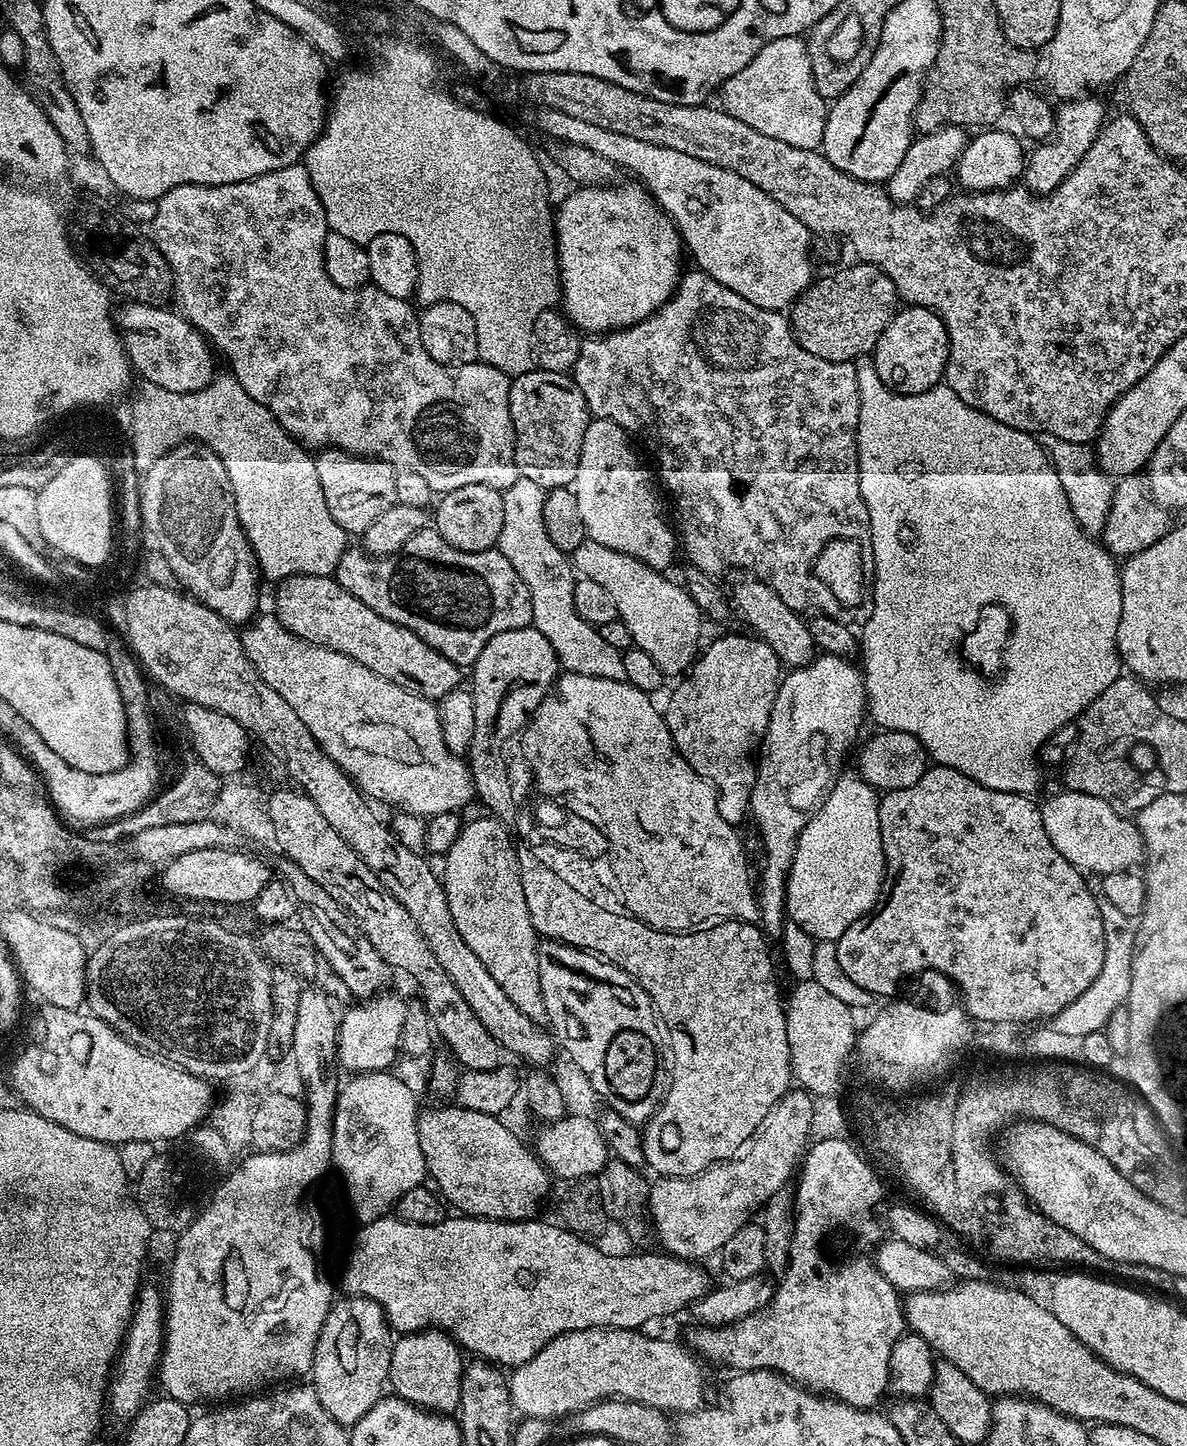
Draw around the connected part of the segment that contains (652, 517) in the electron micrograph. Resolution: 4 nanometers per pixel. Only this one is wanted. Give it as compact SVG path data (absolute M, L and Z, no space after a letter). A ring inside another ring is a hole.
M589 419L586 438L582 438L582 454L578 458L578 474L574 485L584 534L589 540L602 542L602 546L610 546L610 550L618 550L622 554L638 558L650 569L668 570L664 568L671 566L676 552L678 556L678 536L673 525L671 528L664 517L664 508L660 505L659 494L656 493L657 481L651 471L648 473L644 469L639 454L632 449L632 443L633 437L613 420Z

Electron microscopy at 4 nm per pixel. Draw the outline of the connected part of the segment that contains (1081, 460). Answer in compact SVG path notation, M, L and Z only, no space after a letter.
M1045 432L1039 433L1037 440L1047 453L1055 468L1055 473L1058 474L1058 480L1062 483L1066 497L1068 497L1071 513L1074 514L1080 528L1093 538L1101 535L1106 515L1110 510L1114 484L1111 477L1099 468L1095 461L1093 449L1089 445L1063 441L1062 438Z

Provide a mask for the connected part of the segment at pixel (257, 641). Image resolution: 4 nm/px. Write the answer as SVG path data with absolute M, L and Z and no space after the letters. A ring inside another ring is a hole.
M274 614L257 615L240 632L240 641L246 650L246 658L250 658L262 682L266 682L270 690L278 690L278 694L294 706L294 714L306 722L306 730L314 734L318 746L322 746L324 753L352 777L365 796L389 804L396 812L425 818L456 812L468 799L473 799L472 772L467 763L446 746L442 738L440 710L433 701L410 690L402 690L402 686L394 686L394 682L386 682L386 678L374 674L374 670L366 670L362 662L346 654L290 634Z

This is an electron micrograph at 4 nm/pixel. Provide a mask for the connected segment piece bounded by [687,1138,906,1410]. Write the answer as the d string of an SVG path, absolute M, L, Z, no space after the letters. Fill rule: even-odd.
M845 1138L836 1141L818 1141L805 1151L802 1163L798 1168L798 1175L794 1180L794 1199L796 1201L796 1221L794 1222L794 1238L790 1246L790 1258L788 1259L788 1271L779 1277L776 1294L767 1301L765 1307L760 1311L750 1314L733 1324L727 1324L725 1328L705 1328L703 1326L693 1327L693 1332L689 1334L687 1343L691 1351L697 1357L705 1361L713 1360L716 1364L725 1364L736 1372L753 1372L763 1368L771 1368L773 1372L778 1372L782 1376L787 1376L789 1381L807 1388L808 1391L832 1397L833 1400L841 1400L855 1408L875 1409L880 1400L880 1395L889 1391L888 1371L890 1370L890 1354L894 1344L898 1342L900 1336L906 1332L906 1321L904 1318L904 1305L901 1293L896 1291L896 1287L888 1281L877 1270L873 1257L870 1253L881 1243L882 1224L876 1221L876 1203L880 1200L880 1180L876 1177L876 1172L860 1157L860 1152L851 1144L851 1139ZM832 1244L848 1244L848 1252L839 1252Z

